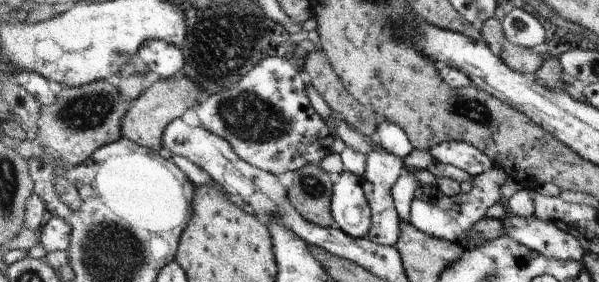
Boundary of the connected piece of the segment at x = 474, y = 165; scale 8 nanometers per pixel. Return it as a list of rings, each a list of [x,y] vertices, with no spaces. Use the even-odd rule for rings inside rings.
[[[446,141],[429,152],[434,160],[458,167],[475,178],[481,178],[495,164],[485,151],[464,141]]]

